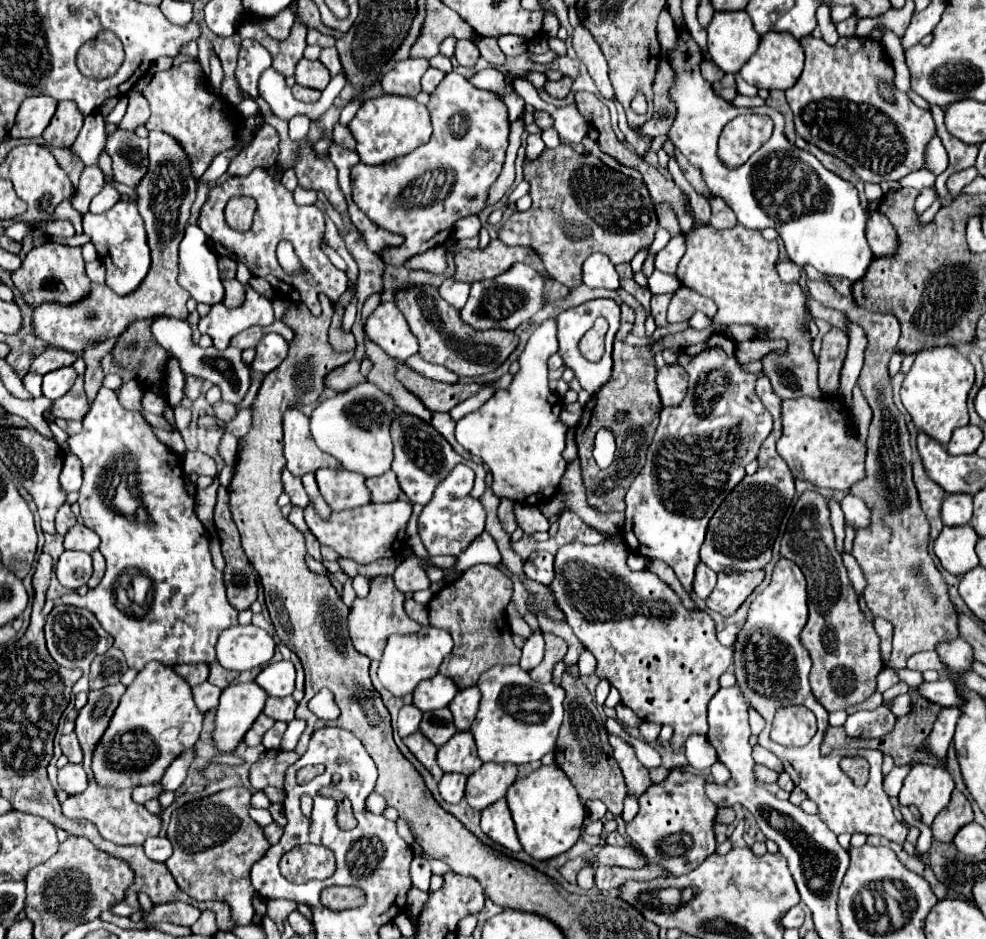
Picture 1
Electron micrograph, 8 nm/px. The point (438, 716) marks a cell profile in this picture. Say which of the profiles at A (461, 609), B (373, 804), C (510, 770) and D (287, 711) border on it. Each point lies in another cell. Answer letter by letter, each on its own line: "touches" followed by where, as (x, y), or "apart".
A: apart
B: apart
C: apart
D: apart

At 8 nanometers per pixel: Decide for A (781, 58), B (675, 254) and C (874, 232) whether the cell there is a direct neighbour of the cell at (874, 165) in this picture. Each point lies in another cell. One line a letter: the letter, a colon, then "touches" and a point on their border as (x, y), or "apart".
A: touches (803, 65)
B: apart
C: apart

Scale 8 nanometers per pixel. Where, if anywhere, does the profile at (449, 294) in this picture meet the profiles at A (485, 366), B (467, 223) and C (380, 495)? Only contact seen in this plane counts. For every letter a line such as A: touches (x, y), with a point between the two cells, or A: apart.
A: touches (447, 301)
B: apart
C: apart

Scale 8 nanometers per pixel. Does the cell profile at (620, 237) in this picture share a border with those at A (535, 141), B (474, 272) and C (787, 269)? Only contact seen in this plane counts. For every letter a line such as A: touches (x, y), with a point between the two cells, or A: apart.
A: touches (536, 156)
B: touches (525, 246)
C: apart

